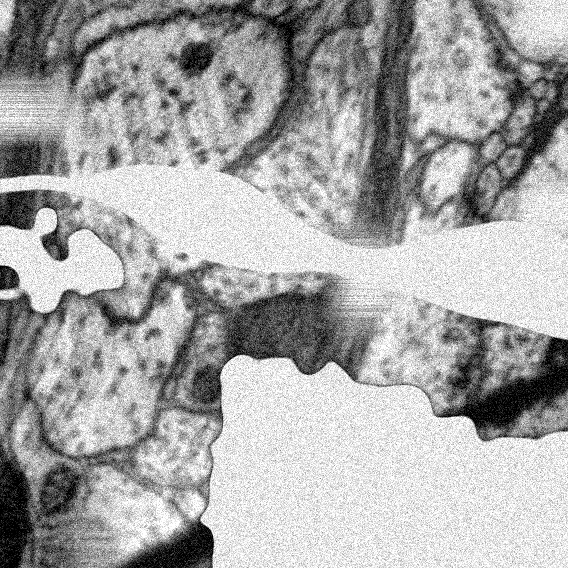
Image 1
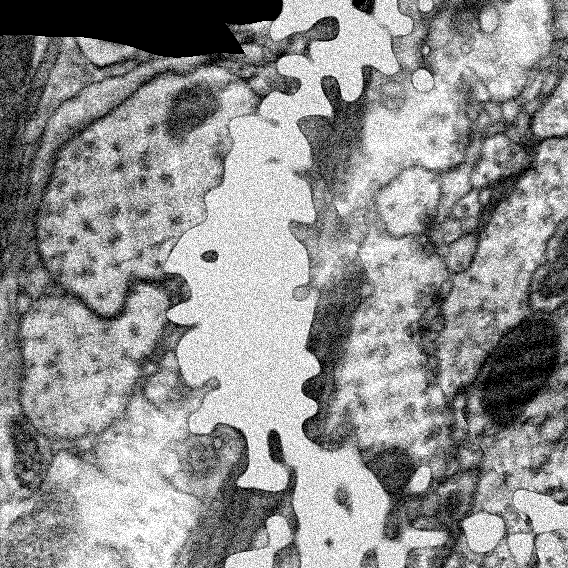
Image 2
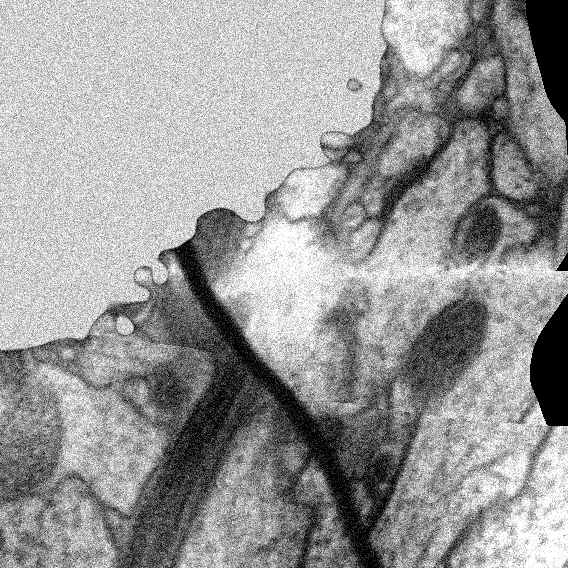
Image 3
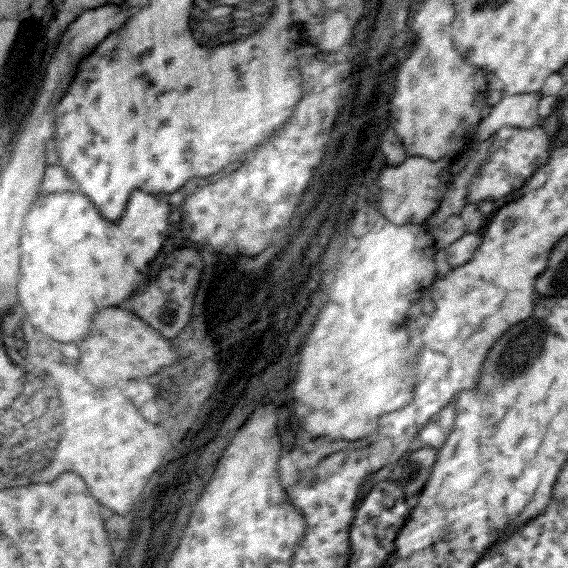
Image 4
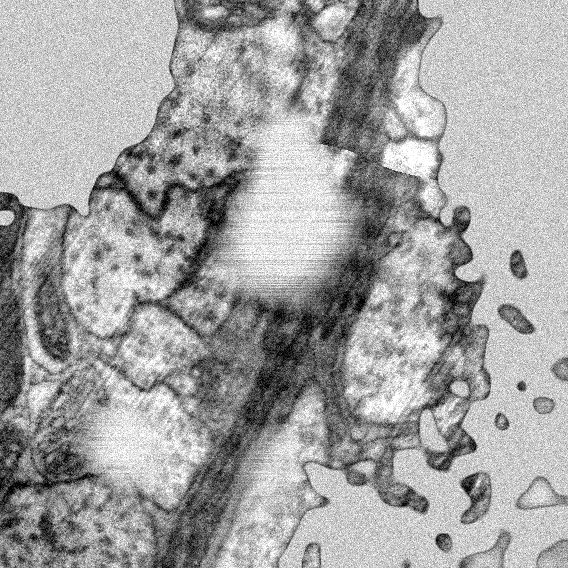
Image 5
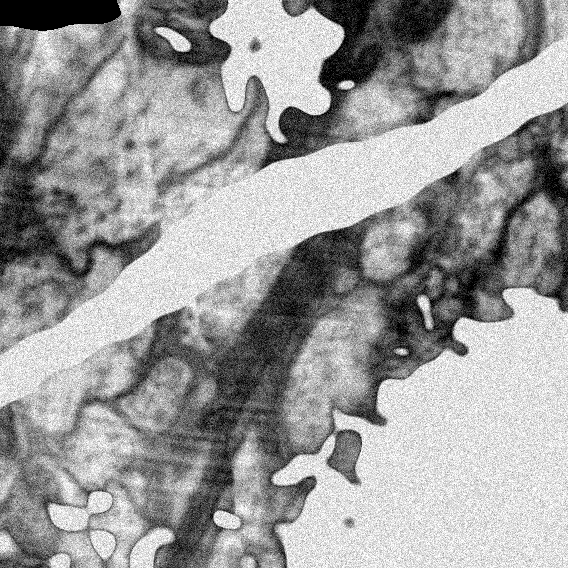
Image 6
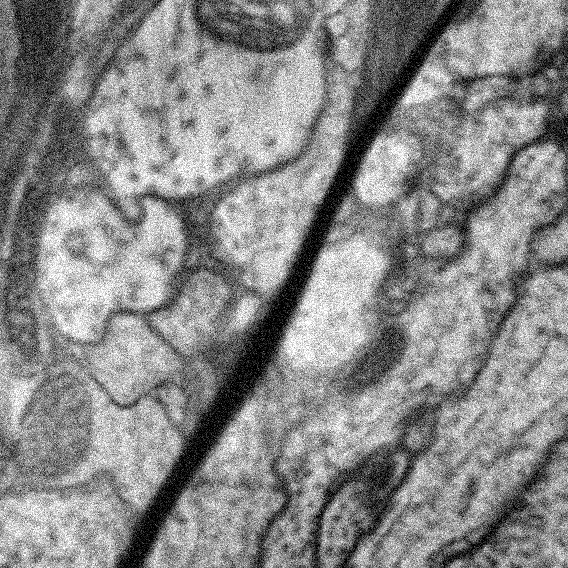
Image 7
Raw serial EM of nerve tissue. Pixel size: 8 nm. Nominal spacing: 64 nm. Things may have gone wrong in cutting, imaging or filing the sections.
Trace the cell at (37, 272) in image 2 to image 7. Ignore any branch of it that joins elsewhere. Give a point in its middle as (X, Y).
(84, 173)

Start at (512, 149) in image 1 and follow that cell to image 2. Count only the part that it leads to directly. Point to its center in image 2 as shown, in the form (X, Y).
(468, 211)

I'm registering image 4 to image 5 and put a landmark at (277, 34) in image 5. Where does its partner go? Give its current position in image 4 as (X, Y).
(278, 49)

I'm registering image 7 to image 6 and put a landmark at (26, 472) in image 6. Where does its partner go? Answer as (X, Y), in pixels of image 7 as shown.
(52, 378)

